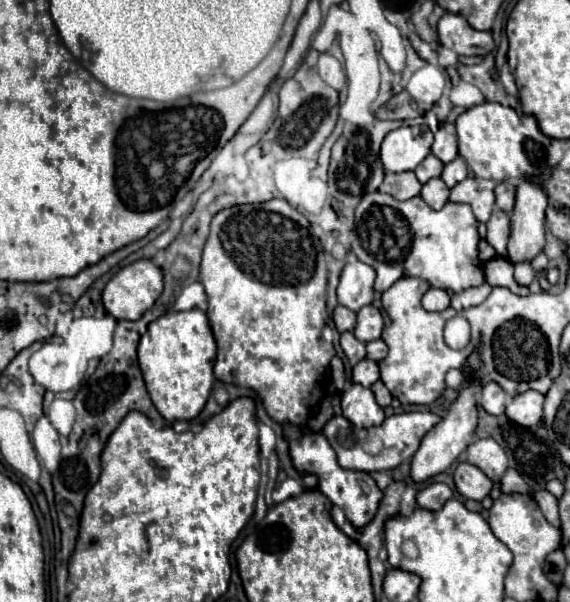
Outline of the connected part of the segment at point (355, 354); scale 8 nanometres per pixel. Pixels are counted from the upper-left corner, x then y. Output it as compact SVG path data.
M347 331L347 333L341 335L341 347L343 347L343 351L345 351L345 355L347 355L347 359L349 359L351 365L355 365L361 359L365 359L365 343L361 343L359 339L355 339L353 333Z

